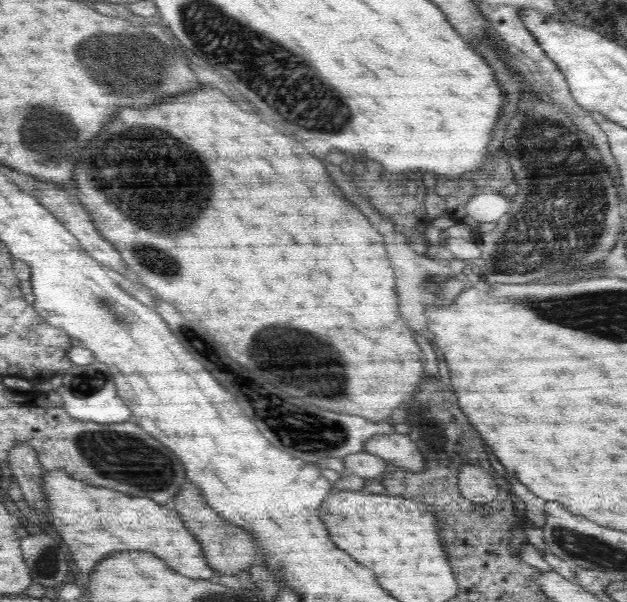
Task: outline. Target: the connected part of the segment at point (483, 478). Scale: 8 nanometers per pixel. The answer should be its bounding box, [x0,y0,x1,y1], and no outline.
[458,464,497,504]

